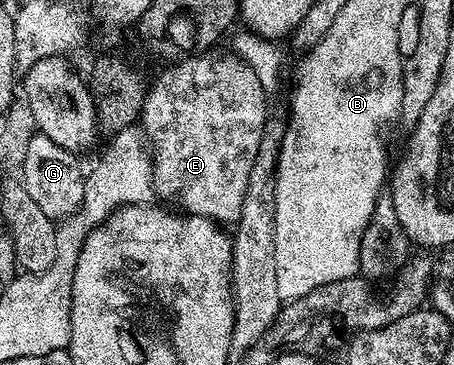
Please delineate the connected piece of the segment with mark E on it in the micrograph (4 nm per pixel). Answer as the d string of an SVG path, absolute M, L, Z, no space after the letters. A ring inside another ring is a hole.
M227 51L220 57L207 57L211 55L187 55L176 65L171 65L155 82L150 82L149 88L143 94L143 111L141 114L141 128L145 134L145 140L151 150L151 185L164 197L165 200L183 201L182 208L188 214L196 217L210 217L216 223L223 221L238 222L241 209L245 203L245 191L249 187L249 171L253 171L255 156L259 153L261 139L265 130L268 128L267 122L267 97L265 86L261 79L256 75L255 68L236 57L234 52Z

